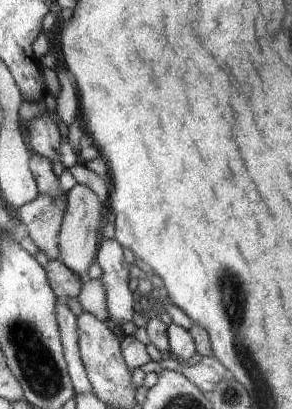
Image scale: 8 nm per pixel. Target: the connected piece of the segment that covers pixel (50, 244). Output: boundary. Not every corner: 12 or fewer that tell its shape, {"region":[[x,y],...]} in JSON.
{"region":[[31,149],[38,195],[17,209],[27,235],[59,259],[68,193],[49,159]]}

